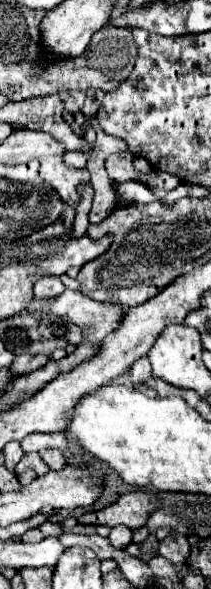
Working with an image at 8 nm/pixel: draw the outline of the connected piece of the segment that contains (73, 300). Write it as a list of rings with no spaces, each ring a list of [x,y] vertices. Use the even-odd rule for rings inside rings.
[[[65,290],[59,298],[51,302],[39,302],[33,300],[27,306],[29,312],[53,312],[55,316],[67,316],[83,330],[83,342],[87,344],[99,344],[109,332],[117,330],[125,310],[117,304],[103,304],[95,302],[93,298],[85,296],[79,290]]]

